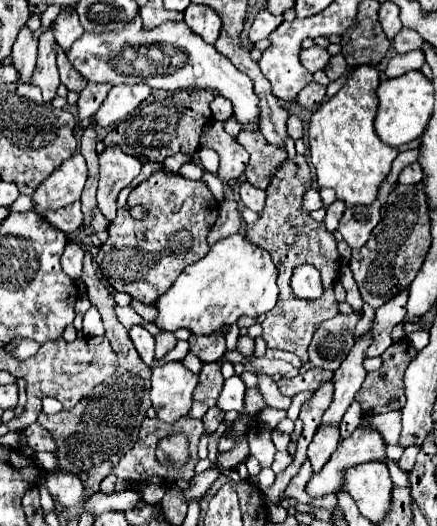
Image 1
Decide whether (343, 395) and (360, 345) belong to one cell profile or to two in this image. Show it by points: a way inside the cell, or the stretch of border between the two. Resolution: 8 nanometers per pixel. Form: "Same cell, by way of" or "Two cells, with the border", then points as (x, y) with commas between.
Same cell, by way of (355, 372)

